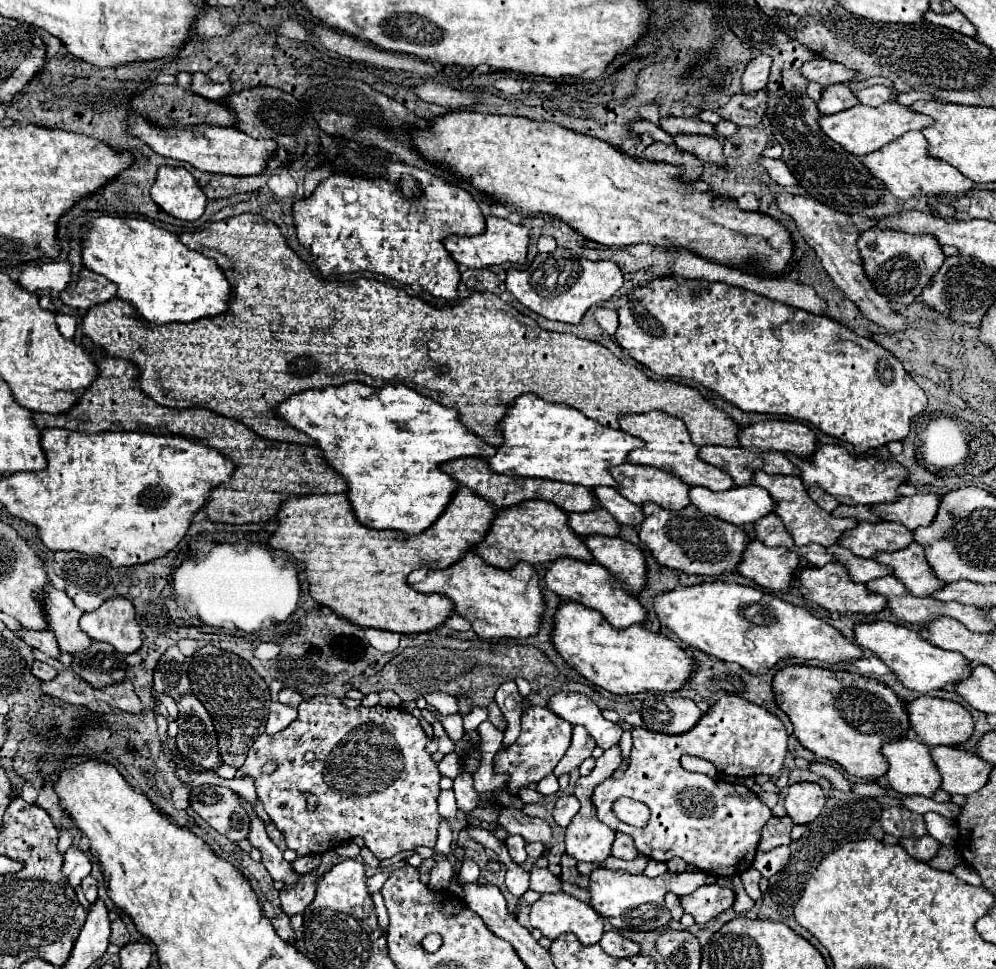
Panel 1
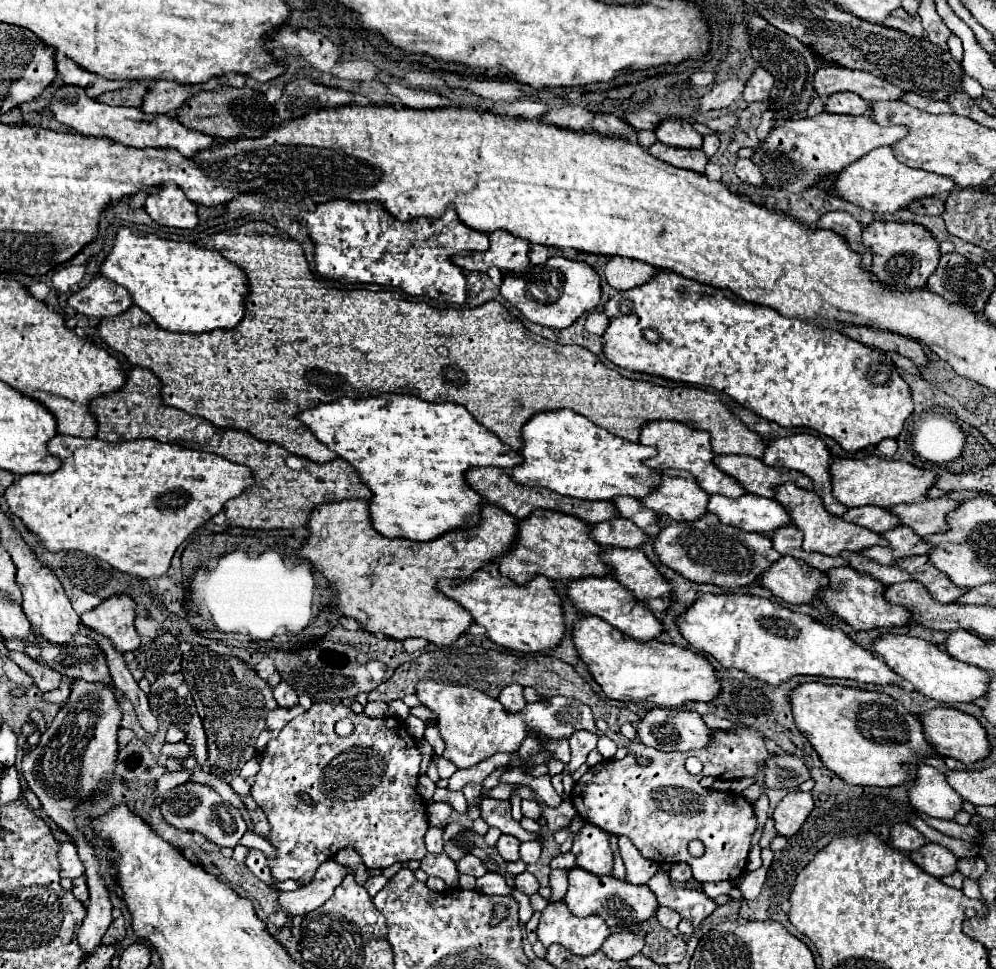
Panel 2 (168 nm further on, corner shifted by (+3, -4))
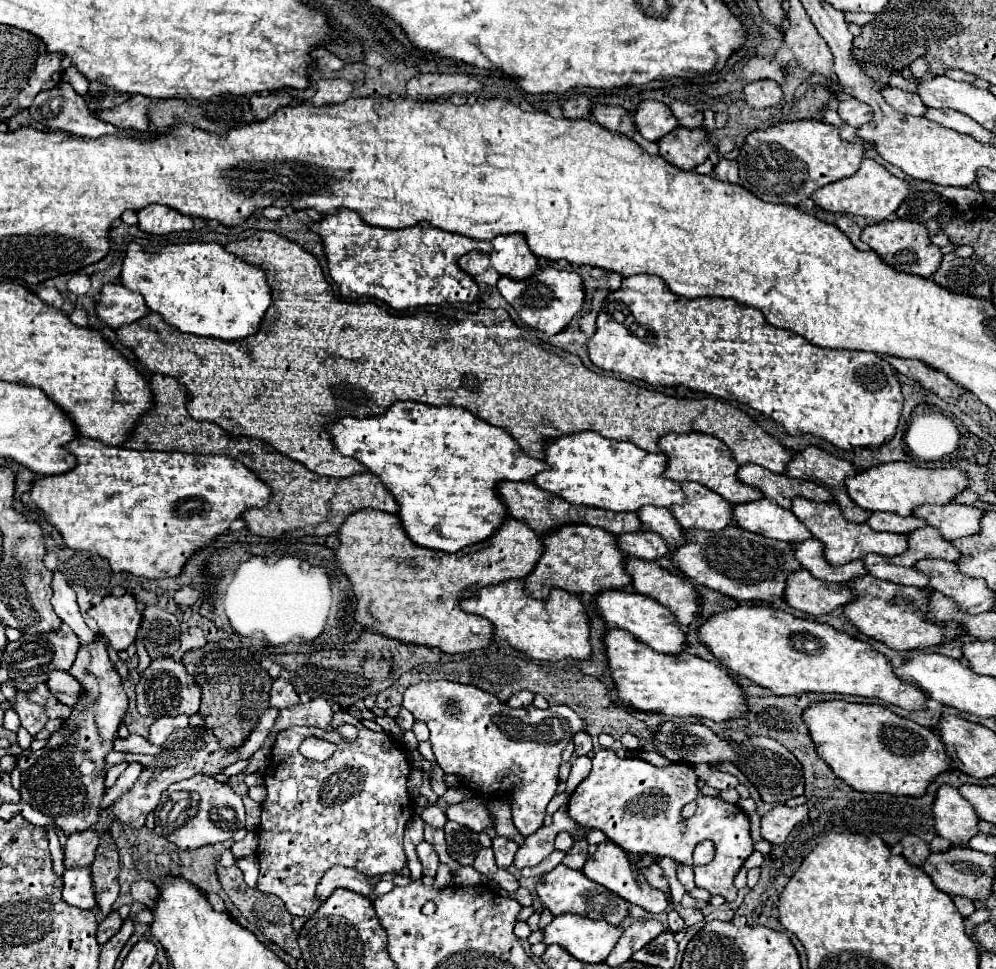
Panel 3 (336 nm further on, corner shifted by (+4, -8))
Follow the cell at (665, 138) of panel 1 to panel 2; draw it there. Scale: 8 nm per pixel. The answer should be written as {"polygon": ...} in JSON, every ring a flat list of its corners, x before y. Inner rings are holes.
{"polygon":[[594,111,592,127,604,135,616,135,616,137,628,137,634,131,620,117,616,117,614,113,606,113,606,111]]}

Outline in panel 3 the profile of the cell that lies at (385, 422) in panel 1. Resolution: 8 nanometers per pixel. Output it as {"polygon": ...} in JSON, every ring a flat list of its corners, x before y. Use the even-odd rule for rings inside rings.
{"polygon":[[397,401,383,415,367,419,341,417,325,425,323,431,331,435,331,441,341,455,357,459,387,487,399,505,397,517,401,527,415,545,447,553,487,539,501,525,507,511,495,491,499,481,531,481,539,471,547,469,543,461,525,455,509,433,489,425,463,407,433,407,415,401]]}

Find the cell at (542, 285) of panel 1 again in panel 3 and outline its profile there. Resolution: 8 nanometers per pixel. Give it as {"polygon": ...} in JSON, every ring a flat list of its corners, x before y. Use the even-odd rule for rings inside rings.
{"polygon":[[555,267,539,269,535,275,523,281,501,277,497,289,505,297,505,301,517,311,523,323,543,331,545,335,561,333,573,319,577,319,583,313,585,305,585,289,581,275,571,271,559,271]]}

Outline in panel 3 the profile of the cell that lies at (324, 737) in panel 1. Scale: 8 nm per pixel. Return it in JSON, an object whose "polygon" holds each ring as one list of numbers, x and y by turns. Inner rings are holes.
{"polygon":[[347,711,333,713,331,729,319,727,289,727,273,745,271,763,265,769,265,787,267,799,261,805,261,823,257,829,259,835,259,891,277,895,291,915,313,915,321,903,315,903,315,887,321,875,333,867,353,867,367,877,379,877,385,873,399,873,407,867,407,855,403,849,403,833,409,819,415,815,415,803,407,793,407,777,411,771,411,761,403,745,395,743,387,733,377,733,361,725,359,719],[351,723,359,729,359,737,351,743,345,743,337,731,339,725],[309,735,323,737,337,745,333,757,323,763,313,763,299,753,299,745]]}

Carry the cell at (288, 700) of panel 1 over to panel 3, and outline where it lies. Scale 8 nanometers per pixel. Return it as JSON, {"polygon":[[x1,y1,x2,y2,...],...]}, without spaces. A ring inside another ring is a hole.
{"polygon":[[279,677,273,681,273,687,271,687,271,701,269,701,275,709,285,709,285,707,293,707,299,703,299,695,295,693,293,685]]}

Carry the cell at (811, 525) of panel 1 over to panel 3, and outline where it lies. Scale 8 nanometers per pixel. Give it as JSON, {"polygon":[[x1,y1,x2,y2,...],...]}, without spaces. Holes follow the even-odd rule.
{"polygon":[[795,497,791,511,799,517,799,521,811,531,811,535,823,543,823,557,831,563,831,565,845,565,849,561,861,559,861,555,867,553,879,553,885,557,893,557,893,555,901,555,907,549,907,535,897,535,897,533,877,533,873,529,869,529,865,523,849,523,843,519,839,507,835,503,817,503,817,501,809,501,805,497]]}

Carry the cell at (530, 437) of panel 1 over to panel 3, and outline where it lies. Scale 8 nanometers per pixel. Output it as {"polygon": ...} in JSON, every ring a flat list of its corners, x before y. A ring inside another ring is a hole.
{"polygon":[[579,431,547,439,543,449,549,469,537,473,533,483,571,505,601,507,609,511,637,511,643,505,671,507,687,501,679,483,663,477,667,465,663,453,649,453,637,449,633,443,611,441,595,431]]}

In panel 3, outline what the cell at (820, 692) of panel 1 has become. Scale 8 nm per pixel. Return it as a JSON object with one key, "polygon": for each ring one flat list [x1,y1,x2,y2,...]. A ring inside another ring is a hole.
{"polygon":[[841,699,831,701,817,701,807,707,803,713,803,721,809,729,813,745,821,759,831,767,831,771,843,779,855,791,865,793,889,793,889,795,923,795,929,781,951,769,951,759,945,753,945,747,937,735,937,731,927,729,915,721,903,719,881,705,867,705,867,703,847,703]]}

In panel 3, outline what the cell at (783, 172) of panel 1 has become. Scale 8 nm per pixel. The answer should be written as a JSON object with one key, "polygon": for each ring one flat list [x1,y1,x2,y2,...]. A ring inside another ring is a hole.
{"polygon":[[719,159,715,163,715,171,719,175,721,181,729,181,729,183,739,183,739,165,737,161,731,161,731,159]]}

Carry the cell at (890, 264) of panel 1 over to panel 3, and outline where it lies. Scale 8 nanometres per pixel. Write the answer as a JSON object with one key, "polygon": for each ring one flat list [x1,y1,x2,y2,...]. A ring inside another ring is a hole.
{"polygon":[[893,219,893,221,881,221,875,225,867,225,867,229,863,229,861,233,861,241,865,241,895,271,919,275,925,279,929,279,939,269,941,257,943,257,941,249,931,243,925,225,917,221]]}

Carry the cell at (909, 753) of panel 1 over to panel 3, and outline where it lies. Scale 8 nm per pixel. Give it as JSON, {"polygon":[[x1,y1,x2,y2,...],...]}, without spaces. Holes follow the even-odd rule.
{"polygon":[[941,785,933,801,933,825,939,837,949,839,953,845,967,843,977,829,977,815,973,807,951,785]]}

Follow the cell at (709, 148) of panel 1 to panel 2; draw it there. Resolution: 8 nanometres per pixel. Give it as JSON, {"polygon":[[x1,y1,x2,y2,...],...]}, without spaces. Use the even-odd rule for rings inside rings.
{"polygon":[[672,115,672,117,662,119,662,123,654,129,654,133,658,141,672,145,672,147,684,147,684,149,702,147,702,135,692,127,688,119,682,119,682,117]]}

